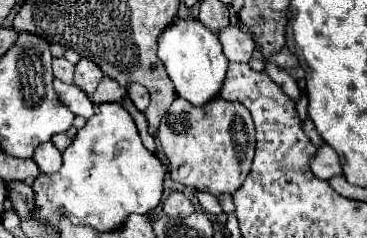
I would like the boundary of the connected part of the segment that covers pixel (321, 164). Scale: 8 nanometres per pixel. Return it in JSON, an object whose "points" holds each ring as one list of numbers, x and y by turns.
{"points":[[323,145,323,147,317,149,315,159,311,159,311,171,319,179,331,179,331,177,337,177,337,175,343,173,339,157,329,145]]}

